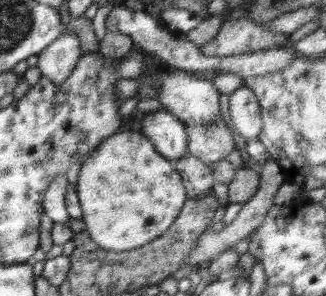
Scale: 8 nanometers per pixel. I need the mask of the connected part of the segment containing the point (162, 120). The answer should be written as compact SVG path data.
M165 109L141 116L141 133L145 134L155 150L165 159L177 160L187 153L187 127L179 118Z

